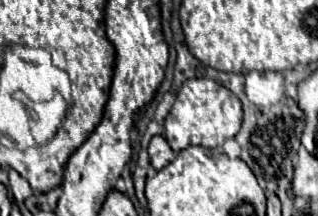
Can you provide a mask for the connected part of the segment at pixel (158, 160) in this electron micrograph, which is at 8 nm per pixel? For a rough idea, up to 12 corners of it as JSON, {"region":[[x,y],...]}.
{"region":[[153,136],[149,158],[155,170],[173,162],[175,152],[163,136]]}

